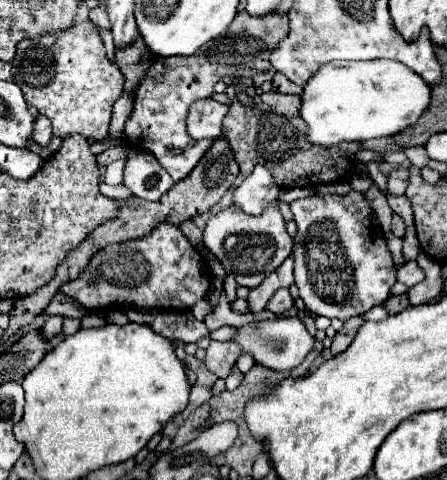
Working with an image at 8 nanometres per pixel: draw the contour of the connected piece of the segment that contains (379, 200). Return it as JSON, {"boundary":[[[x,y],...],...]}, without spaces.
{"boundary":[[[373,182],[371,188],[365,190],[363,194],[365,194],[365,198],[369,200],[369,206],[376,212],[381,230],[383,230],[384,233],[391,232],[393,211],[389,207],[387,200],[385,200],[385,196],[379,192],[379,186]]]}

